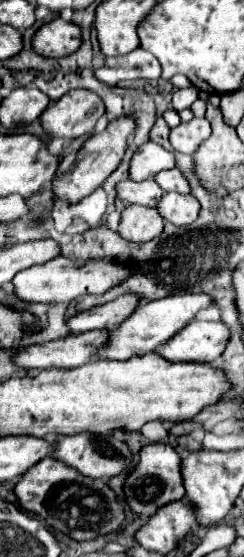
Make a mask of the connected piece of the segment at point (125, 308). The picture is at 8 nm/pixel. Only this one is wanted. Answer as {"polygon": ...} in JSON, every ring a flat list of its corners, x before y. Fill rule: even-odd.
{"polygon":[[122,294,112,302,106,302,102,306,94,306,90,310,80,312,78,316,68,320,68,328,72,334,88,332,88,330,102,330,102,328,116,328,120,326,132,312,138,308,138,304,144,302,144,298,138,294]]}

